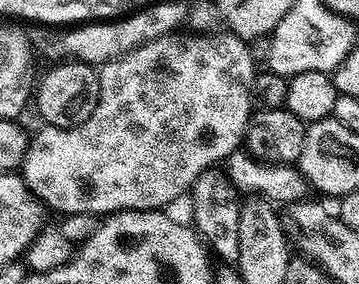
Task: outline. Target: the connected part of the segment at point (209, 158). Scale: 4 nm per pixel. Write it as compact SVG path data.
M176 31L161 39L153 39L117 59L106 61L98 70L99 98L97 107L93 107L93 115L89 115L89 119L72 125L70 129L43 127L36 137L34 134L30 138L27 154L21 166L21 176L24 183L31 188L31 192L43 202L48 210L56 209L59 215L68 213L110 215L120 213L122 209L162 210L170 201L177 200L182 193L184 196L206 169L226 162L227 158L244 144L247 122L251 120L253 112L251 84L257 72L257 63L251 58L250 44L230 31L222 31L223 33L187 32Z

